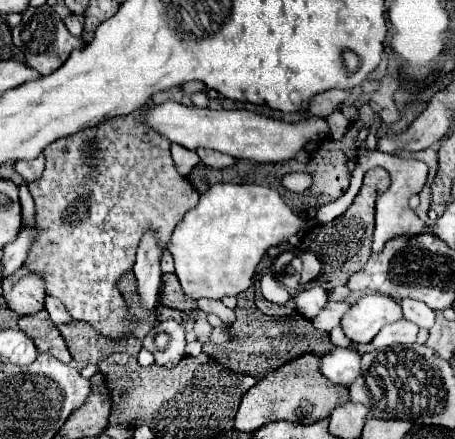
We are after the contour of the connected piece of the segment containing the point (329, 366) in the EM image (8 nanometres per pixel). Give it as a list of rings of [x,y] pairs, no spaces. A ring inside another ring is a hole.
[[[335,347],[321,357],[321,373],[335,385],[353,385],[359,377],[361,355],[351,347]]]

